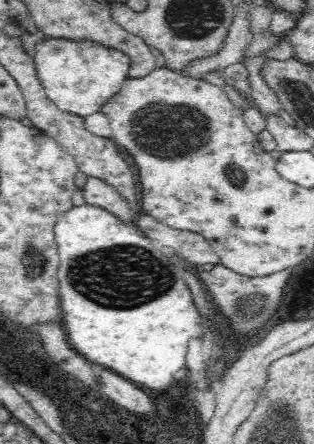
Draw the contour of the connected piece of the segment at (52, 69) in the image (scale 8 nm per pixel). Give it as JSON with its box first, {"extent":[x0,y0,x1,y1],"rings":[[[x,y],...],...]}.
{"extent":[33,38,128,117],"rings":[[[47,38],[35,46],[33,60],[39,85],[46,98],[58,110],[80,117],[101,112],[102,105],[128,75],[126,59],[120,53],[86,40],[74,42]]]}

